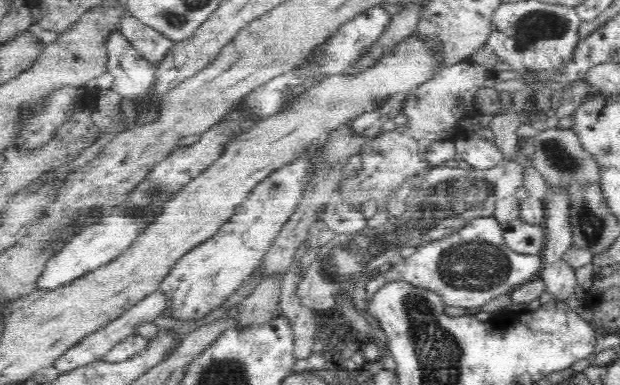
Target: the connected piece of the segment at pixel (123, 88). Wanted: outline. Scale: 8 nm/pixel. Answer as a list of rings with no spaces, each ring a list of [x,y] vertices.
[[[118,25],[104,34],[107,71],[114,77],[112,91],[121,97],[140,96],[156,82],[156,66],[150,64],[128,42]]]

